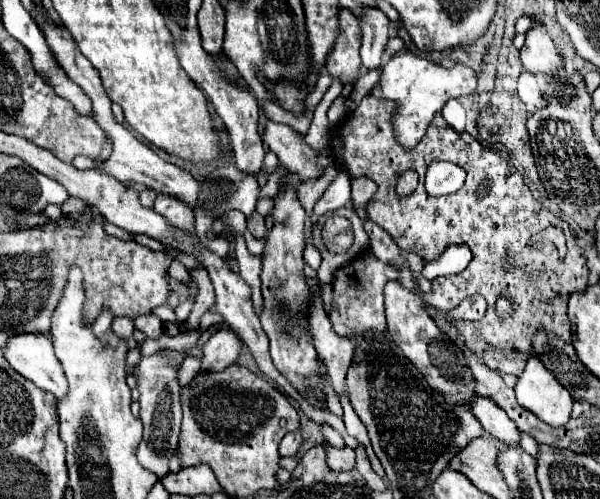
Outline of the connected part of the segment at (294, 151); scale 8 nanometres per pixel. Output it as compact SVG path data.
M266 119L266 129L262 133L262 141L274 151L280 159L280 163L290 171L300 175L300 179L314 179L320 175L320 169L328 167L332 163L330 149L316 155L304 137L294 131L288 125L278 125L270 119Z

